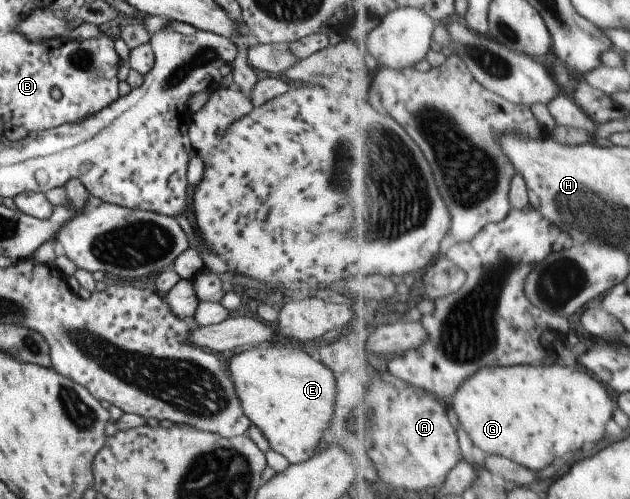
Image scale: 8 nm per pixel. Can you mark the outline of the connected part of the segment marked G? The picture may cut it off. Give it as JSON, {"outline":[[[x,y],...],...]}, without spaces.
{"outline":[[[556,361],[552,364],[510,365],[479,370],[463,382],[450,404],[476,451],[482,455],[515,460],[535,471],[554,464],[556,458],[578,452],[586,442],[600,442],[606,436],[608,423],[614,414],[614,400],[601,380],[596,380],[590,372],[570,368],[570,364],[562,366]]]}

